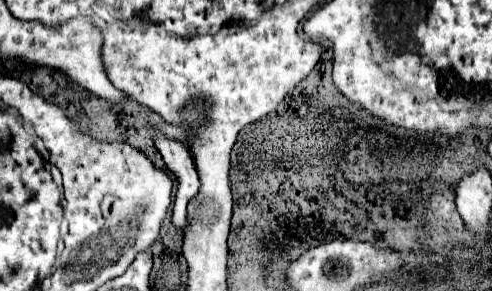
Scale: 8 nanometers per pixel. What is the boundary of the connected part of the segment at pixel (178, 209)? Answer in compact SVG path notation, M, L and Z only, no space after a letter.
M155 136L155 146L159 148L167 170L177 178L177 194L175 194L175 204L173 204L173 226L177 232L183 236L187 228L187 204L197 196L199 192L199 174L195 170L193 158L189 150L171 138L165 136Z

